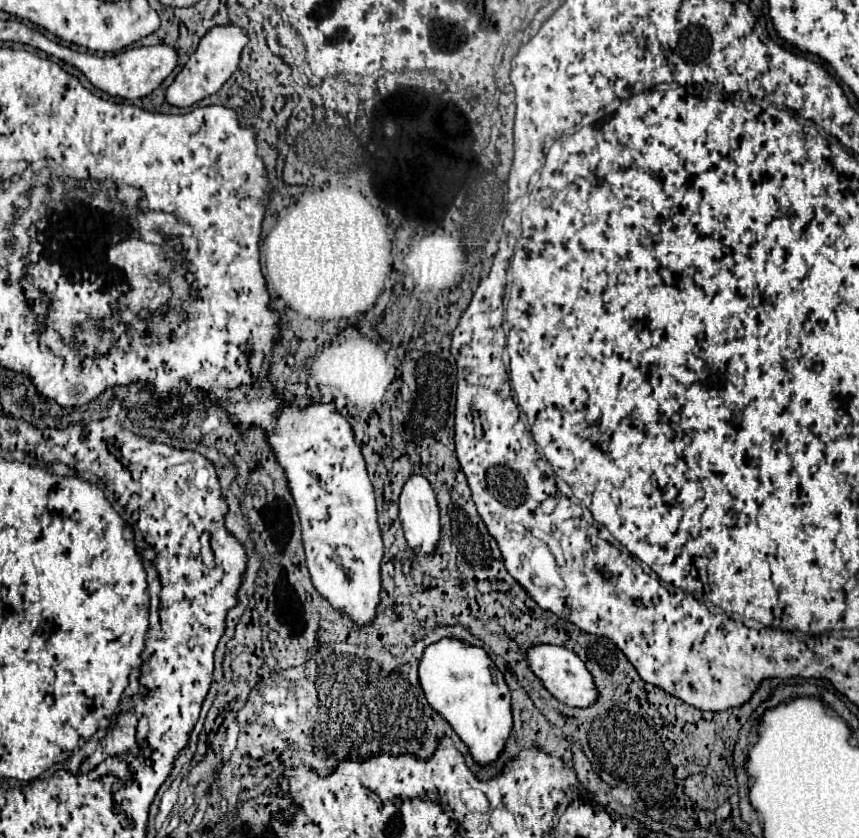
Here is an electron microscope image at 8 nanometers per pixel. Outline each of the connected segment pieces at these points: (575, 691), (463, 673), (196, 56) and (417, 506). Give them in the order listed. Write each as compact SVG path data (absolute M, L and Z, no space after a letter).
M538 644L528 650L528 664L532 672L542 680L546 690L566 706L576 706L576 708L588 708L596 702L598 690L596 684L592 682L592 674L588 674L588 668L584 662L564 646L552 646L552 644Z
M440 638L438 642L432 642L424 648L422 660L418 664L418 676L420 676L420 684L426 694L428 704L450 722L456 734L470 748L474 760L478 764L494 762L500 750L504 748L504 742L512 730L512 708L510 708L510 690L504 682L504 676L494 666L486 650L482 646L472 646L458 638Z
M234 22L210 28L204 34L204 38L200 40L196 52L188 58L186 66L180 70L180 74L170 84L170 88L166 92L166 100L174 106L186 108L186 106L192 106L192 104L200 102L202 98L208 98L214 92L218 92L224 86L224 82L232 76L232 72L238 68L240 54L242 54L246 44L248 44L246 30L236 26Z
M412 476L400 494L400 520L408 546L418 554L432 554L440 538L436 494L424 476Z

